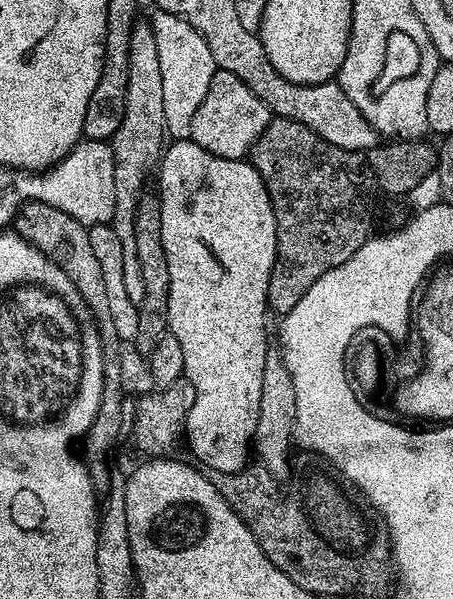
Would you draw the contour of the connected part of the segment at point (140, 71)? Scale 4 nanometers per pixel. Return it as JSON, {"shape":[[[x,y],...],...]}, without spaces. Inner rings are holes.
{"shape":[[[139,21],[132,28],[132,40],[128,44],[128,96],[124,96],[124,120],[120,120],[120,128],[116,128],[112,145],[114,148],[114,171],[116,172],[116,212],[112,219],[112,225],[116,236],[120,236],[120,240],[124,244],[124,288],[128,291],[128,297],[132,300],[132,304],[137,306],[140,300],[144,300],[144,280],[140,277],[140,260],[136,260],[136,244],[134,243],[134,212],[138,208],[138,203],[143,197],[142,189],[146,186],[146,177],[155,173],[156,167],[159,165],[160,159],[164,153],[164,141],[162,137],[167,137],[166,121],[164,120],[164,80],[160,76],[160,56],[156,56],[156,36],[154,35],[154,27],[149,21]]]}

